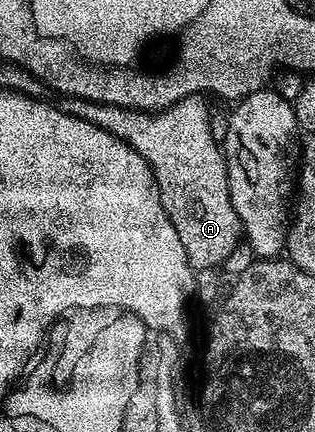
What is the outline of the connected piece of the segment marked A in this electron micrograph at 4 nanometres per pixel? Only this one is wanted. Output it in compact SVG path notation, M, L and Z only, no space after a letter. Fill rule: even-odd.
M192 95L173 103L167 109L154 113L145 113L137 109L122 109L120 105L95 104L80 97L64 97L62 109L77 119L86 119L93 127L101 127L117 139L121 139L141 159L149 163L155 176L155 182L161 195L161 203L165 215L169 215L169 223L177 227L177 235L181 239L181 247L185 247L185 255L189 259L192 270L214 269L222 266L222 261L231 257L231 252L241 245L241 226L239 216L229 195L229 179L227 178L227 159L223 155L217 133L211 130L211 117L207 114L207 105L202 96Z

